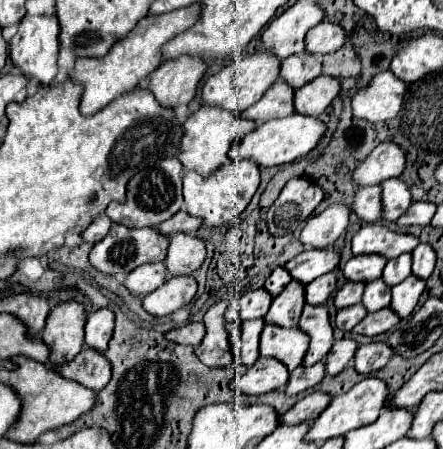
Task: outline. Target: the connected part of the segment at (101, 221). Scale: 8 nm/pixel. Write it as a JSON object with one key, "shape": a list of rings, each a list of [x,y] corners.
{"shape":[[[100,213],[100,215],[90,223],[90,227],[82,233],[84,241],[90,241],[90,243],[102,241],[102,239],[106,237],[106,233],[110,231],[110,225],[112,225],[110,217],[106,217],[106,213]]]}

